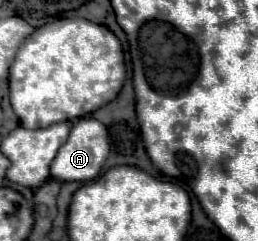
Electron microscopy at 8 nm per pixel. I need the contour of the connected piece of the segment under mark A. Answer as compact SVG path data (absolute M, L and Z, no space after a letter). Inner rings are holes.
M79 118L73 122L67 142L57 150L57 156L51 162L51 178L61 180L61 182L93 180L101 172L107 154L109 154L107 128L95 118Z

